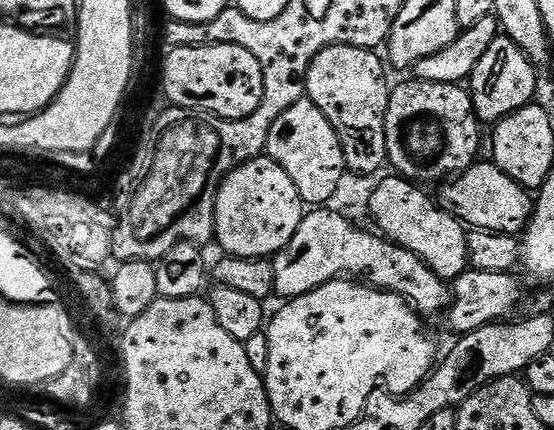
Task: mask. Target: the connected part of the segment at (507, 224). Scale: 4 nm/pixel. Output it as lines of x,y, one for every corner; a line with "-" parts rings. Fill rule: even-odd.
490,160
475,162
439,190
442,191
436,194
436,198
442,209
454,215
467,227
476,230
491,230
497,234
518,236
525,231
534,217
535,199
531,191
516,184
512,176
500,172
500,168

